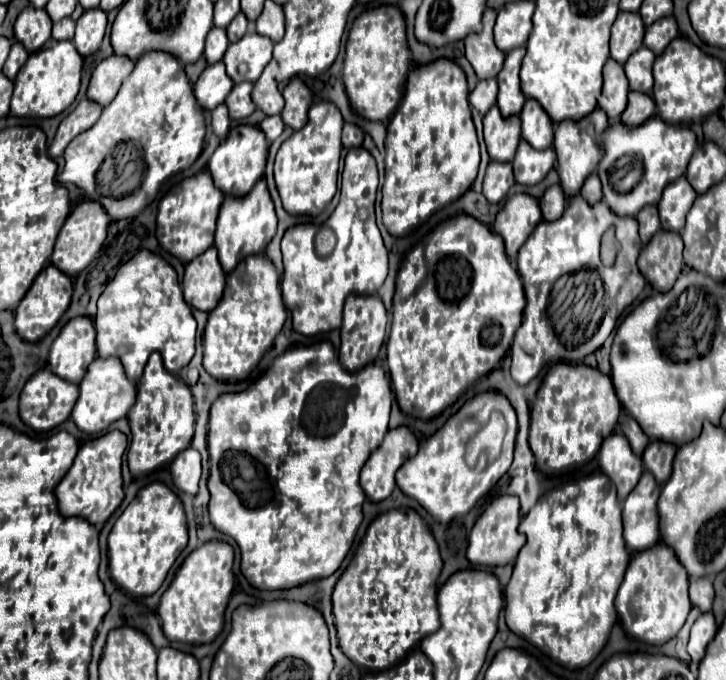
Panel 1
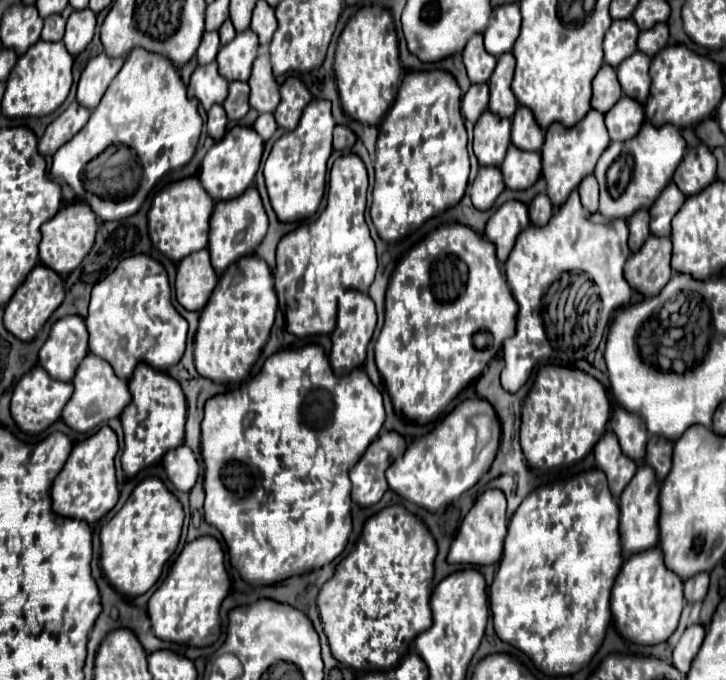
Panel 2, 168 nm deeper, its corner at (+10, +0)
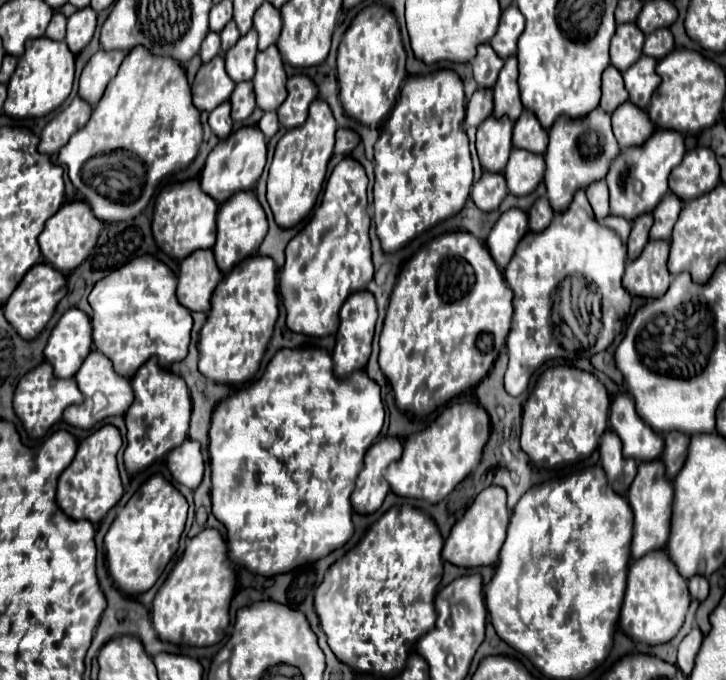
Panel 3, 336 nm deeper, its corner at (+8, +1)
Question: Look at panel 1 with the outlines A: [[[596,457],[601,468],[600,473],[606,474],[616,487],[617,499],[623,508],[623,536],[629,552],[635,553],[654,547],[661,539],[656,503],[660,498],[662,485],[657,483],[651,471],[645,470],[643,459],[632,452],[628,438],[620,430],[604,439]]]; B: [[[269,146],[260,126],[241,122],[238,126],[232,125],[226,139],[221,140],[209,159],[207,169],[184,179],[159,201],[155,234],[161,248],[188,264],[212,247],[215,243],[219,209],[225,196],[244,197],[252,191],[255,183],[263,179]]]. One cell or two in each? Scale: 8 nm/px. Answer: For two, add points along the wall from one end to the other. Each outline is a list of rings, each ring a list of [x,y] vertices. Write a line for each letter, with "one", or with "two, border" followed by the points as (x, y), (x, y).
A: two, border (644, 469), (634, 488), (622, 504)
B: two, border (208, 169), (212, 181), (226, 194)

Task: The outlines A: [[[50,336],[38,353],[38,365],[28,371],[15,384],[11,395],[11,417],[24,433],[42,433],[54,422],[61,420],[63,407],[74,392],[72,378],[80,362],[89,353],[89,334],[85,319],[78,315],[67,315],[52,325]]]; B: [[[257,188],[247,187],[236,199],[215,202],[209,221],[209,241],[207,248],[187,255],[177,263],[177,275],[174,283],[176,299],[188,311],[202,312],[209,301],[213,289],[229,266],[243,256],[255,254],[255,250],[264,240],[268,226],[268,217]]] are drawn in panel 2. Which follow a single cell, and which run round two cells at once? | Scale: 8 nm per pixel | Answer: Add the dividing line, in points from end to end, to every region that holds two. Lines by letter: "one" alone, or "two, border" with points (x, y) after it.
A: two, border (40, 363), (53, 378), (70, 382)
B: two, border (207, 248), (210, 263), (218, 276)

